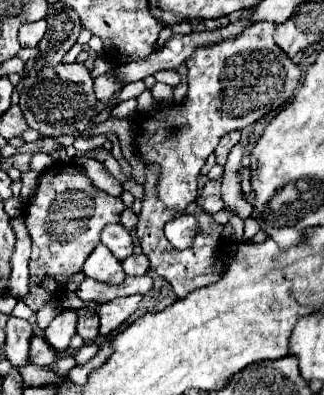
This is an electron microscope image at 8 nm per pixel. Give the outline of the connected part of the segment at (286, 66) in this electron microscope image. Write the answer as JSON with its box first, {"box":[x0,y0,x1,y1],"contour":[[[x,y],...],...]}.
{"box":[134,22,300,212],"contour":[[[258,22],[248,26],[240,36],[220,42],[216,46],[206,46],[196,50],[188,60],[188,94],[186,104],[158,104],[154,112],[140,114],[134,120],[136,132],[136,152],[146,164],[162,166],[158,180],[160,202],[172,212],[184,212],[186,206],[198,196],[198,174],[206,158],[216,150],[218,140],[230,130],[242,130],[254,124],[264,114],[286,104],[300,84],[300,68],[274,44],[272,34],[276,30],[274,22]]]}

